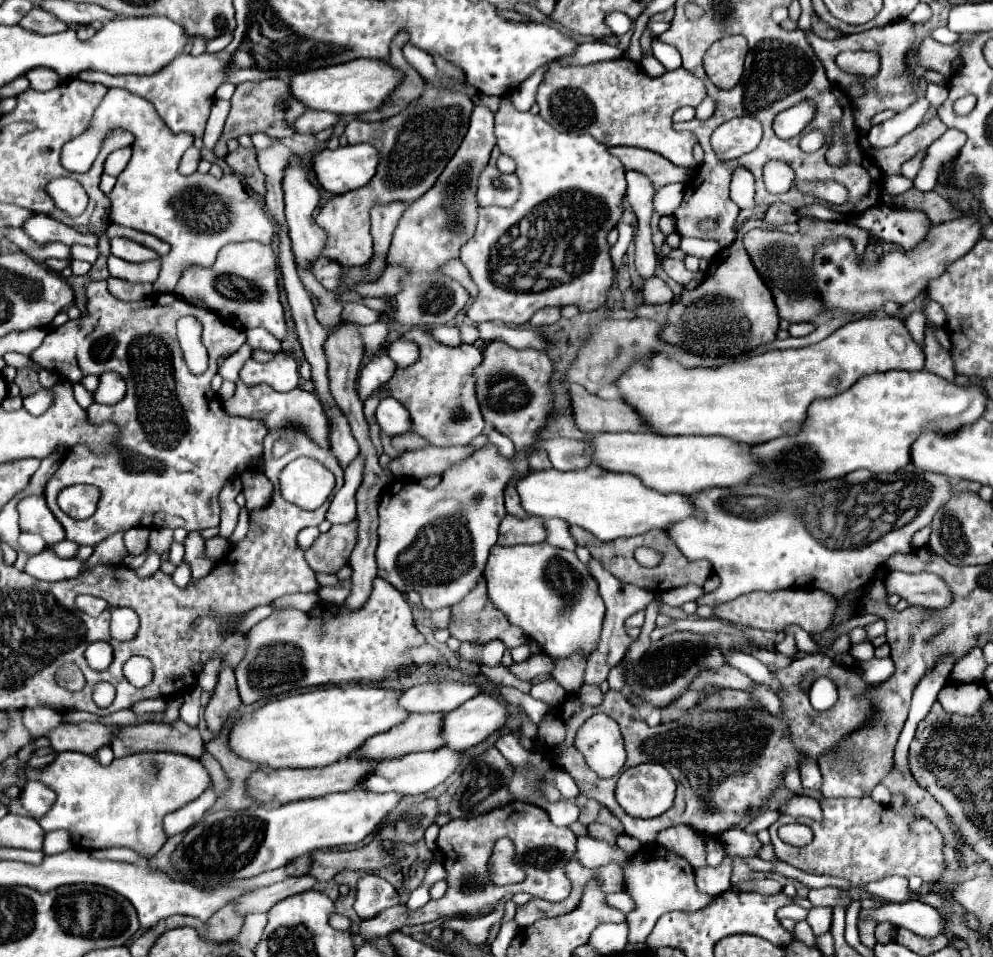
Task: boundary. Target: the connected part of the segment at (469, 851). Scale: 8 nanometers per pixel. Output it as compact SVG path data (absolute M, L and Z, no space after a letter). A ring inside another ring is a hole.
M508 802L506 806L500 806L488 814L482 814L478 818L468 820L450 820L440 828L438 834L438 848L444 854L444 866L448 870L448 890L440 900L430 900L426 906L410 912L404 904L384 910L382 914L362 920L360 922L360 934L370 938L384 938L394 930L400 930L404 924L426 924L434 922L438 918L448 918L454 914L474 914L482 910L484 906L490 906L504 896L510 898L518 892L528 892L534 898L542 900L564 900L570 894L570 880L566 876L566 864L576 856L576 836L568 828L558 828L552 824L550 816L526 802ZM498 838L510 838L516 846L516 852L522 856L522 868L526 870L526 880L514 886L492 886L486 872L486 862L492 854L492 846Z

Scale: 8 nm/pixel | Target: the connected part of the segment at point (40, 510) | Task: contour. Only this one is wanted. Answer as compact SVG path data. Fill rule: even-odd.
M43 494L28 496L24 499L17 504L20 528L40 534L46 540L46 544L56 544L64 540L64 530L52 516L50 508L46 506Z

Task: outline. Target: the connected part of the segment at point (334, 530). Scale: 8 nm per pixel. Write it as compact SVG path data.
M356 520L350 524L332 526L326 534L320 534L316 542L308 550L304 550L304 558L315 573L336 574L340 566L348 564L354 544L356 544Z

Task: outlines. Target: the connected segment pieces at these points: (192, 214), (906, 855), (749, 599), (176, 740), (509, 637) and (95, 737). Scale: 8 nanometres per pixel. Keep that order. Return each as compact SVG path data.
M110 88L102 104L96 108L90 128L62 146L62 164L64 154L86 154L88 144L96 144L96 138L110 128L124 128L136 136L132 144L132 158L124 172L118 174L114 190L108 194L112 204L110 220L120 226L154 234L170 244L170 254L160 258L161 270L158 280L153 283L154 292L173 292L186 266L212 266L218 250L230 242L274 242L276 228L270 214L262 210L262 202L246 192L240 176L224 172L220 180L198 172L192 176L178 174L178 162L193 145L193 136L174 134L162 118L158 118L158 112L148 100L124 88Z
M820 798L818 802L824 818L820 822L806 820L814 832L814 840L810 844L794 848L778 838L778 826L802 822L792 816L780 816L768 828L778 860L808 874L844 878L856 888L888 876L920 876L930 888L942 880L946 870L942 832L930 820L918 818L908 802L900 808L900 812L894 812L888 804L878 804L872 798Z
M784 588L784 590L774 590L774 592L750 592L732 602L716 606L714 614L716 618L728 620L732 624L774 630L774 632L782 632L784 626L788 624L798 624L808 634L824 632L834 618L834 612L830 612L830 594L824 594L822 590L802 590L802 588Z
M178 718L176 724L138 724L116 728L112 750L116 758L146 750L178 752L200 758L204 752L204 742L198 728L192 728Z
M484 578L478 580L478 586L474 586L474 590L470 592L470 596L466 596L462 602L454 604L450 608L450 622L448 622L448 632L452 638L460 640L460 642L490 642L494 638L502 640L506 648L511 649L527 643L527 638L521 628L516 628L512 624L508 624L508 620L499 610L494 610L488 602L486 596L486 582Z
M80 722L80 724L62 724L44 734L50 740L50 746L56 752L76 750L84 754L94 754L100 746L110 744L114 726L104 726L98 722Z

